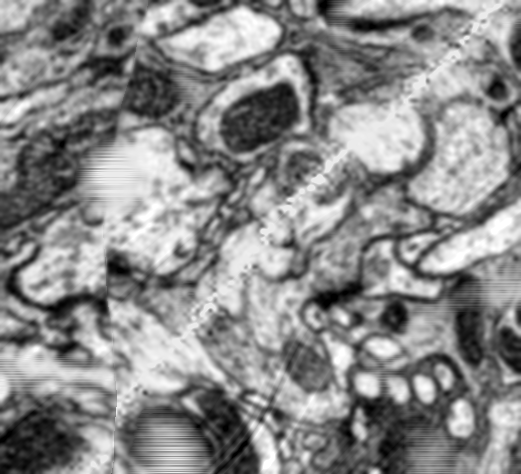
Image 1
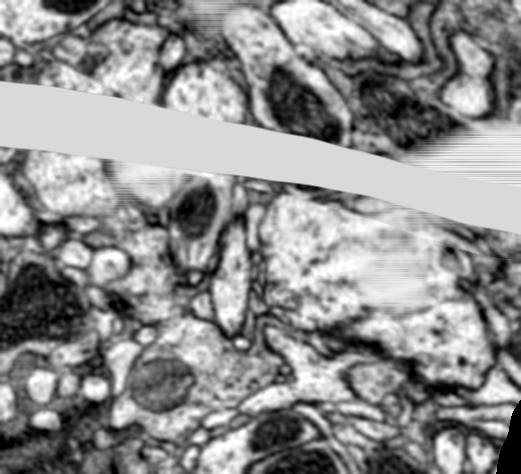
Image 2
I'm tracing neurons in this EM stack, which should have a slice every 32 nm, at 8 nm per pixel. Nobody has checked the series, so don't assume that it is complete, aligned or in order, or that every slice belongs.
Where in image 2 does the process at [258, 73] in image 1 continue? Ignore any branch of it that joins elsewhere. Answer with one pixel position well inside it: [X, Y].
[287, 93]

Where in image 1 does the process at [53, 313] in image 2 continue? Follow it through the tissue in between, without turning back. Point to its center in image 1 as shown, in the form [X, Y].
[450, 329]

